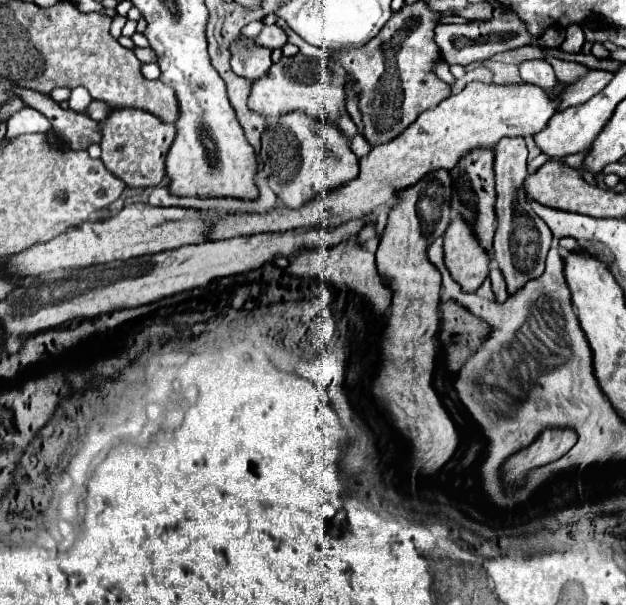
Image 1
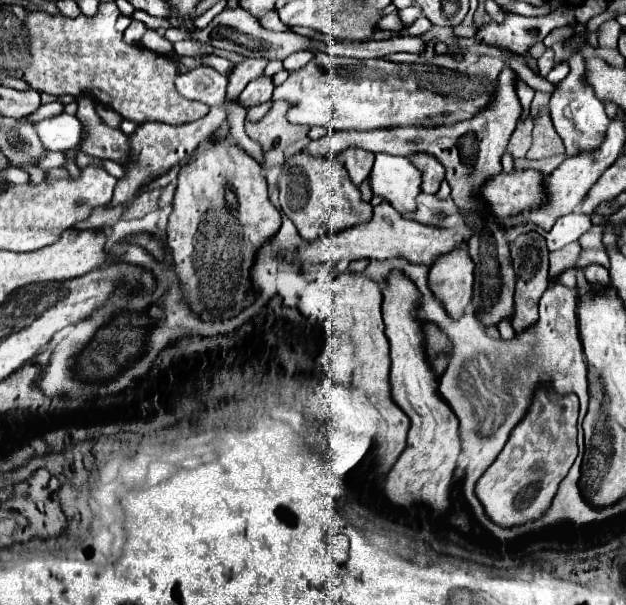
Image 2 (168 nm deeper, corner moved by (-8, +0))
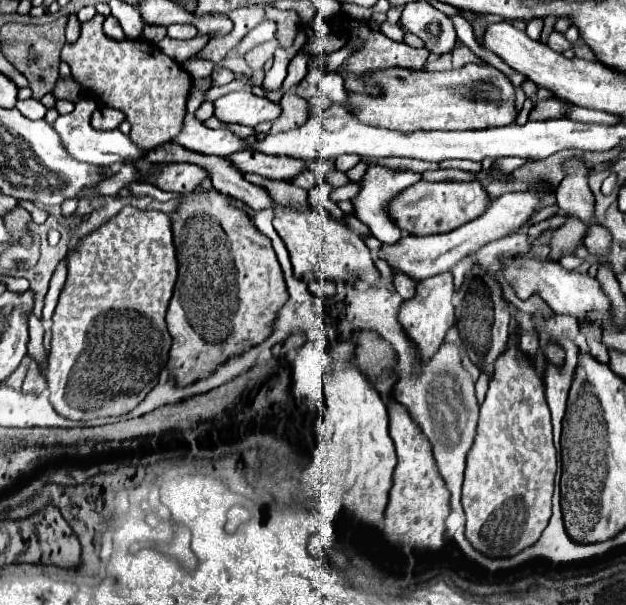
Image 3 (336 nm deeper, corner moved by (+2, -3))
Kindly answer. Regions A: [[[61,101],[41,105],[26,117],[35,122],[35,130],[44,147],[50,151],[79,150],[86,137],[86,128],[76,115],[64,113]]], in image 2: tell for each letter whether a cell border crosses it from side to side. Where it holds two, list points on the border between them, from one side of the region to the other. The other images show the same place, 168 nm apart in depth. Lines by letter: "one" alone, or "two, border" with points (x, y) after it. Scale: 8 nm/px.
A: two, border (63, 112), (43, 118), (36, 123)

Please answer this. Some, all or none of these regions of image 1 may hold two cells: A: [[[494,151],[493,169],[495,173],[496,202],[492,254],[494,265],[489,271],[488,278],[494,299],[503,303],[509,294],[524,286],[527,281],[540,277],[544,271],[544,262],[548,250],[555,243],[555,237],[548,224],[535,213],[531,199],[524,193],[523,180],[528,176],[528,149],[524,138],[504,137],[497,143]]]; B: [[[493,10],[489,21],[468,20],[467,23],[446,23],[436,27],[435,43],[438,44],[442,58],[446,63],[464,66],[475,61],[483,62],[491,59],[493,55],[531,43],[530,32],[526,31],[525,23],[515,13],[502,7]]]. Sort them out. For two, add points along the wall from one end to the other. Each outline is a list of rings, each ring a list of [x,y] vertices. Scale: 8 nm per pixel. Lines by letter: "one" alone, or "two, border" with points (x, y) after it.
A: two, border (495, 266), (500, 270), (505, 281), (506, 290), (509, 293)
B: one

